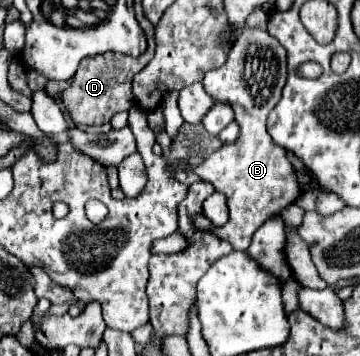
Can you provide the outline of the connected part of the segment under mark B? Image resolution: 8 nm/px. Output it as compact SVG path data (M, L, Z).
M246 28L228 52L226 64L210 70L204 76L202 84L216 102L226 102L234 108L240 136L234 144L220 146L202 164L190 166L179 162L176 169L196 172L228 200L230 216L224 226L214 226L206 216L194 216L194 228L198 232L216 234L218 238L230 242L234 250L246 250L262 222L278 216L300 196L296 174L286 158L286 150L282 146L276 146L276 142L266 132L266 116L278 104L282 88L286 84L286 50L266 30L252 32L252 28Z

